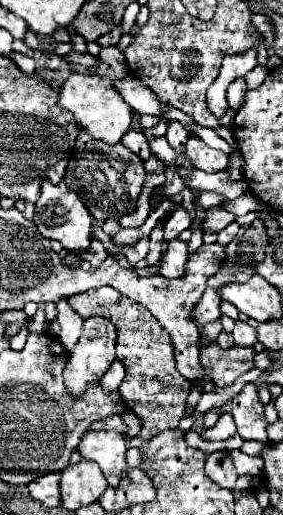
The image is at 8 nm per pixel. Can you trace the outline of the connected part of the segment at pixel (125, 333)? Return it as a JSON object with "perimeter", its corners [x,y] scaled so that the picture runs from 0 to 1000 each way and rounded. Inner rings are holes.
{"perimeter":[[[350,557],[336,565],[300,565],[258,573],[244,581],[251,596],[293,616],[364,612],[385,619],[385,604],[399,627],[413,631],[420,658],[413,658],[413,693],[442,705],[449,728],[428,744],[428,767],[449,790],[498,814],[498,837],[456,856],[463,868],[498,868],[541,845],[569,841],[576,833],[625,833],[633,814],[654,806],[654,779],[668,767],[668,744],[618,720],[611,701],[611,674],[597,662],[590,643],[555,627],[555,619],[491,588],[463,588],[399,557]]]}

